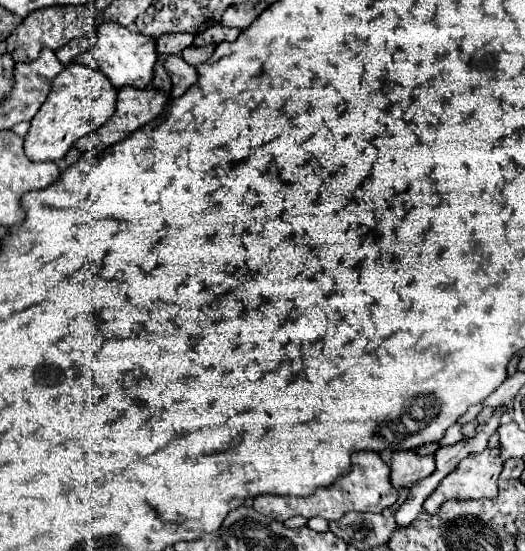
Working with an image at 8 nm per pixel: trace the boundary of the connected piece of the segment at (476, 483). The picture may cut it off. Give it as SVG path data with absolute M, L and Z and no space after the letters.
M486 448L484 452L470 452L458 466L454 472L450 472L440 486L424 500L424 510L434 514L438 510L438 506L446 500L470 500L470 498L494 498L498 496L498 476L502 470L502 460L498 458L498 448Z

